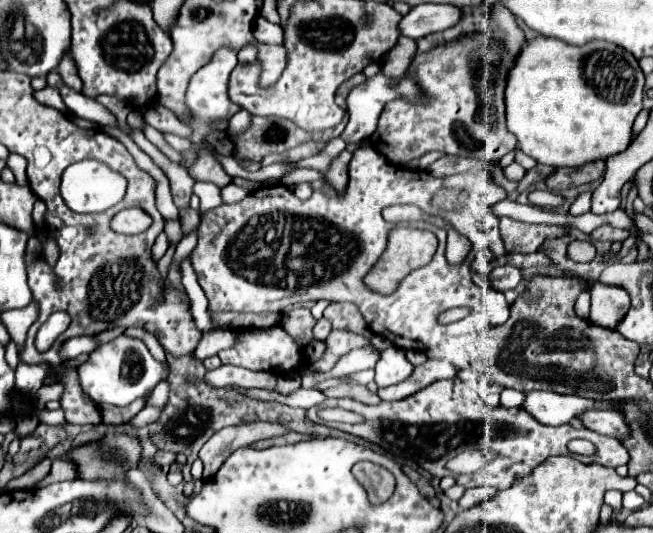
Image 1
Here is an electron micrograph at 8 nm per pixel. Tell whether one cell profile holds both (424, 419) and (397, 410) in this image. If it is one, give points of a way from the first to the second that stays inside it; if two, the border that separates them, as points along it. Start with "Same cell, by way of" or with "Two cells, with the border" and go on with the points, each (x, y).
Same cell, by way of (411, 417)

